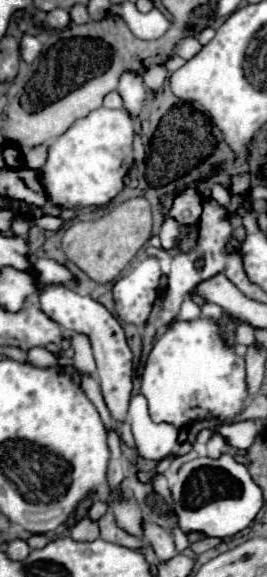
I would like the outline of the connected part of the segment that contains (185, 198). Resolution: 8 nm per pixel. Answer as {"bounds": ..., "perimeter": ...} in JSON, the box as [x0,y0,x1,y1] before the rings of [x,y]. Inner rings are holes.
{"bounds":[168,188,204,226],"perimeter":[[[186,188],[174,196],[174,204],[168,212],[178,224],[182,226],[194,226],[198,224],[198,216],[202,214],[202,200],[204,196],[198,196],[198,190]]]}

